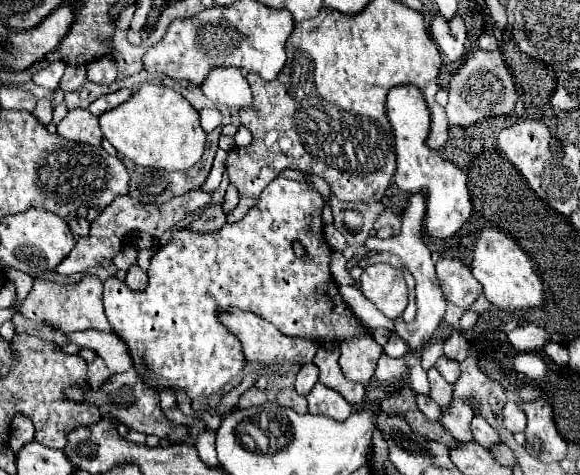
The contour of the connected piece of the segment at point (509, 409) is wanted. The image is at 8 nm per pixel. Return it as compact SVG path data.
M507 401L503 407L503 423L511 433L519 433L525 431L527 427L527 417L523 413L523 409L515 403L515 401Z

